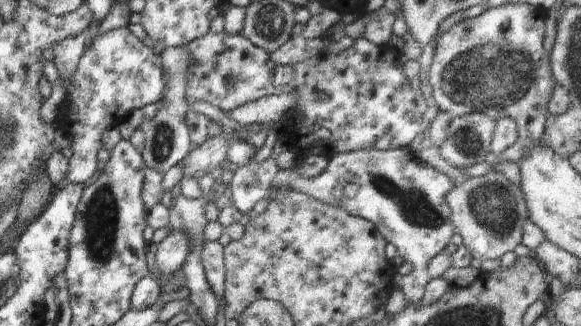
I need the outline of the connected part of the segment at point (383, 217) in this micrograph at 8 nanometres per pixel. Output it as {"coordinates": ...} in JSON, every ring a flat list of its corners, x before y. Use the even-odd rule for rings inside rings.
{"coordinates":[[409,148,396,150,355,150,339,153,328,161,325,171,314,178,300,176,297,167,280,169,273,178,272,189,287,188,321,200,325,205,343,208,353,217,360,217,373,223,387,242,397,247,397,254,413,265,413,270,407,275,393,276,393,286,399,287,404,293,406,305,417,305,422,301,429,280,428,263,438,253,441,253,450,242,455,232,452,219,449,217,446,195,455,187,454,180,447,174,437,171,428,165,421,164,413,158],[429,203,439,203,441,207,431,207]]}

